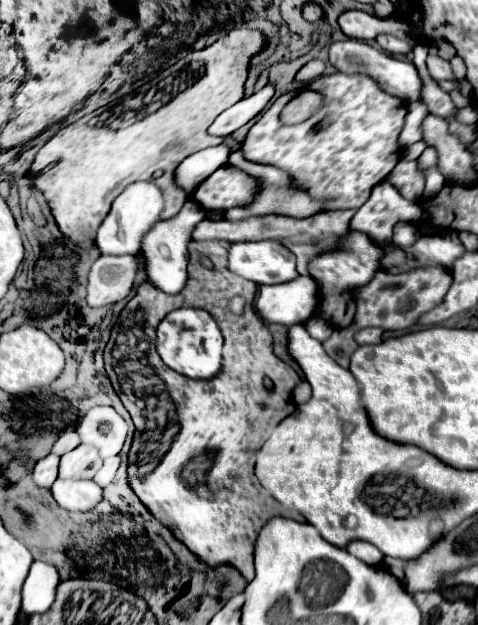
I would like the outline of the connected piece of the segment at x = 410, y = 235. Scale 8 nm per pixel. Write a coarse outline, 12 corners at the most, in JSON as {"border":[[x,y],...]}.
{"border":[[406,221],[394,223],[394,243],[414,245],[420,233],[408,229]]}

